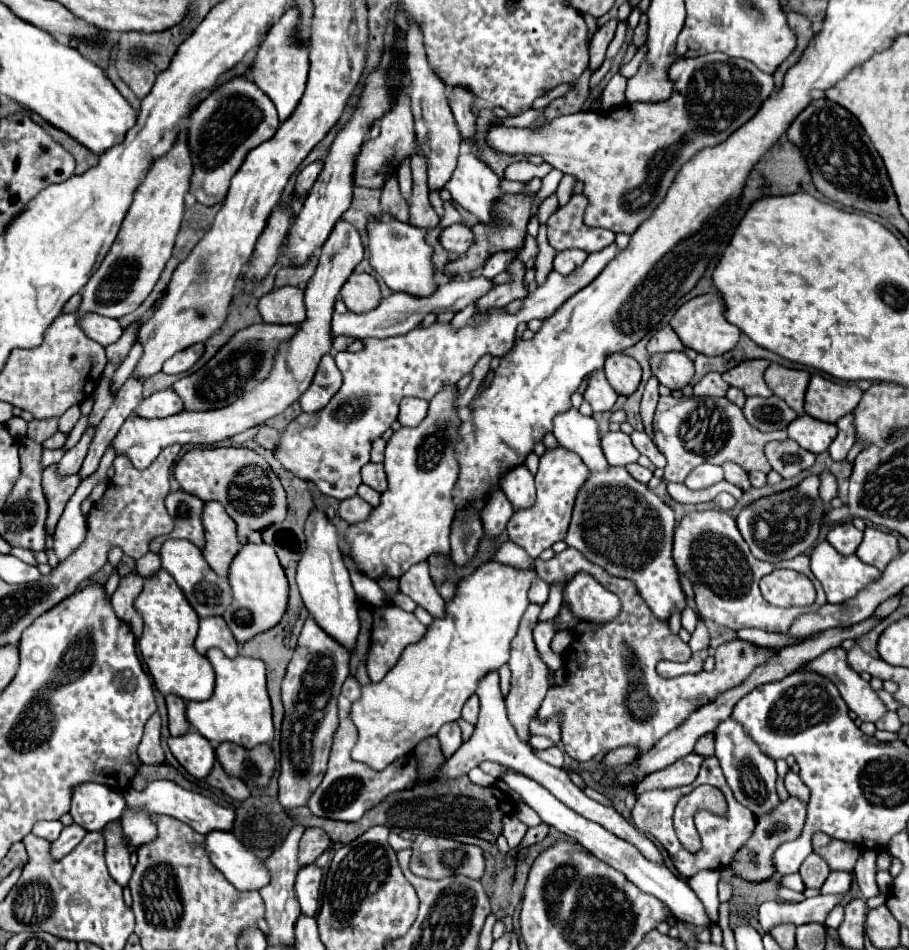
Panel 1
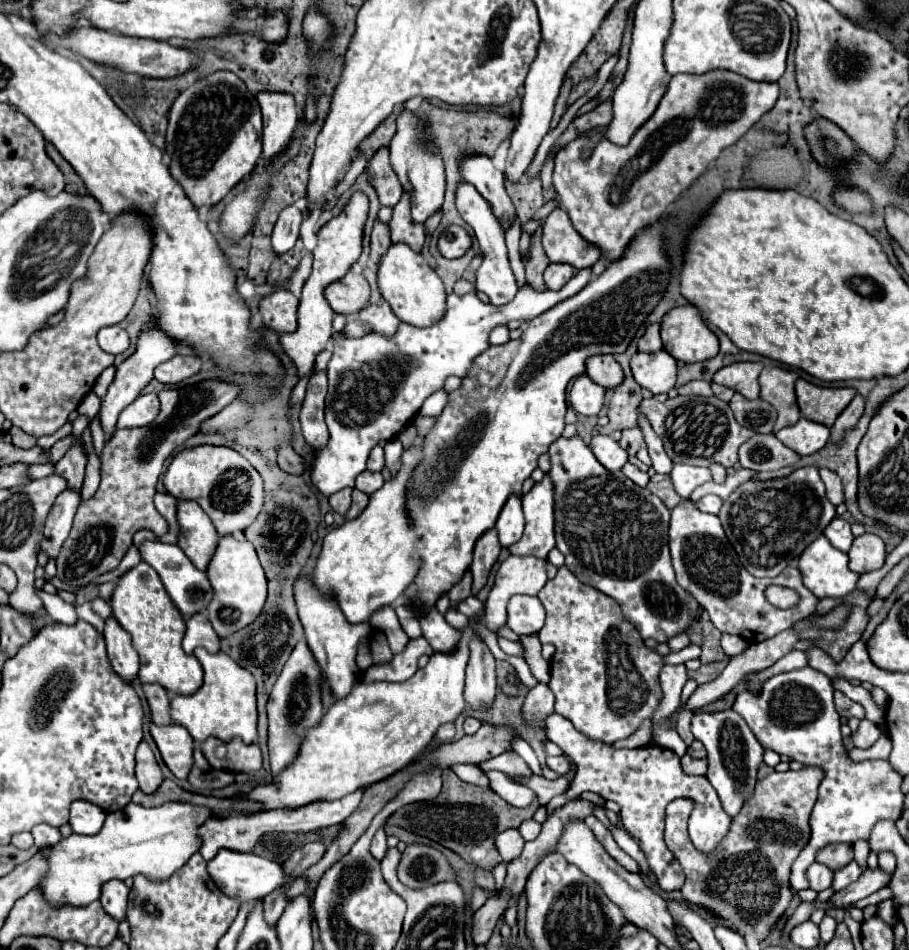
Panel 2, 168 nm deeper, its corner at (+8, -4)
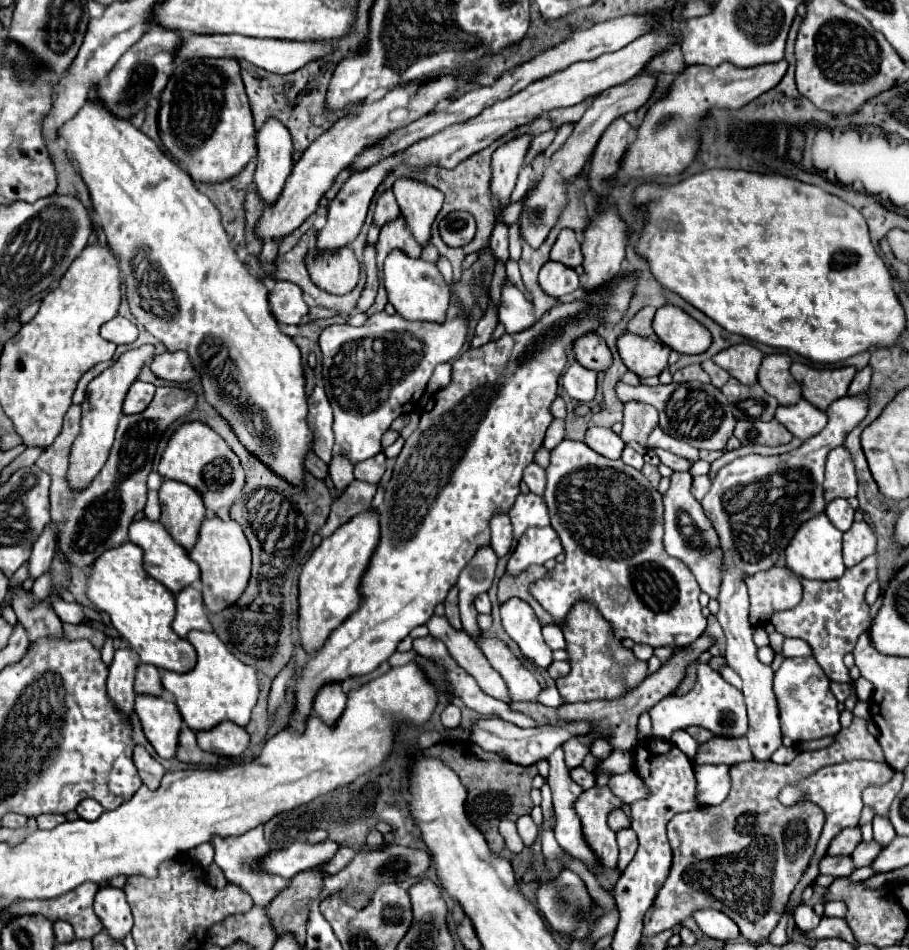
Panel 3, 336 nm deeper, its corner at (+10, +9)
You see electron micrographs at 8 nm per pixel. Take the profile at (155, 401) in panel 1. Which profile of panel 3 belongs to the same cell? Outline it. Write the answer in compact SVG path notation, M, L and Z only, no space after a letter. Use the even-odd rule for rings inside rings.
M135 381L125 397L125 403L123 403L123 413L125 415L135 415L135 413L141 413L143 409L147 409L147 405L151 403L153 399L153 393L155 393L155 387L151 383L143 383L143 381Z

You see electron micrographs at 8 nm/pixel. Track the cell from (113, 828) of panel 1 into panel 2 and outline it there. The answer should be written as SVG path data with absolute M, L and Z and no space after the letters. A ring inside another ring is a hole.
M109 880L101 886L101 904L117 920L125 918L125 908L129 900L129 888L123 880Z

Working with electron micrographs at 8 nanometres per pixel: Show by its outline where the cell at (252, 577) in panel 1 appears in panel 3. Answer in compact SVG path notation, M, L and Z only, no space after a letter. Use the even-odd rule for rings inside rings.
M205 517L199 529L199 539L189 551L189 559L193 559L201 569L203 603L213 613L233 605L233 601L237 601L237 597L245 591L245 585L249 583L251 549L241 525L237 525L237 521L233 519L221 521L219 517Z

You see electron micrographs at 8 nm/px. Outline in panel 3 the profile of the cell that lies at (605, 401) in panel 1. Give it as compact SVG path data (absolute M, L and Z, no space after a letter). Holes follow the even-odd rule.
M571 363L563 373L563 389L579 403L589 403L595 397L597 373L583 369L579 363Z

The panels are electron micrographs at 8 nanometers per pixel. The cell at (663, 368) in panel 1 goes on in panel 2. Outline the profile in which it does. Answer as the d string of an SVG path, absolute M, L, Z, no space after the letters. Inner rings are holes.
M659 350L655 354L637 352L631 358L631 370L641 388L651 390L653 394L669 392L671 388L675 388L677 360L665 350Z

